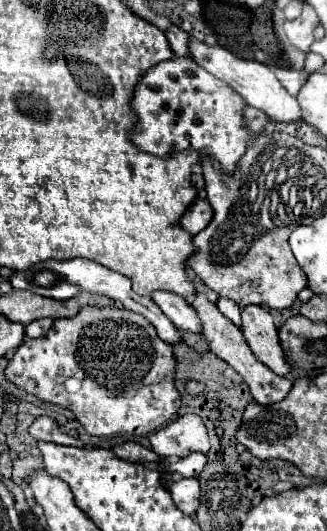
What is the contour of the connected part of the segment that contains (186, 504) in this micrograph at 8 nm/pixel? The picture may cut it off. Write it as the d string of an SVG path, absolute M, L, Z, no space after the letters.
M176 477L170 485L170 493L180 511L184 511L186 515L196 515L200 507L200 483L196 479Z

